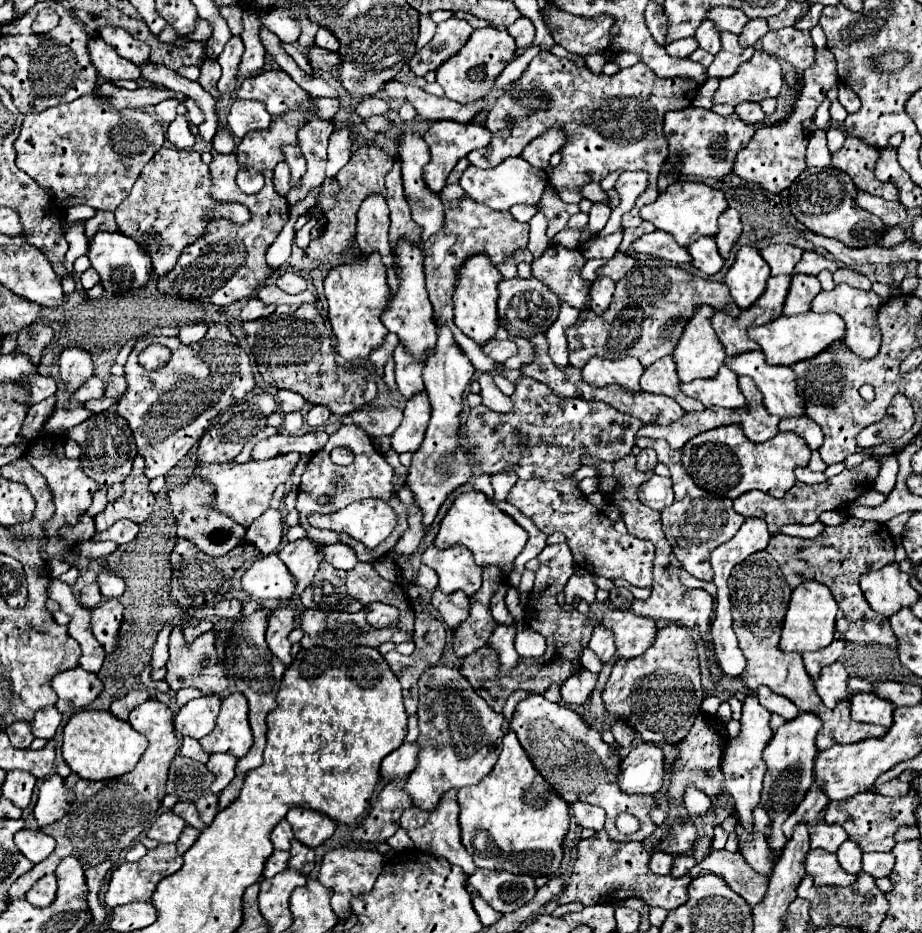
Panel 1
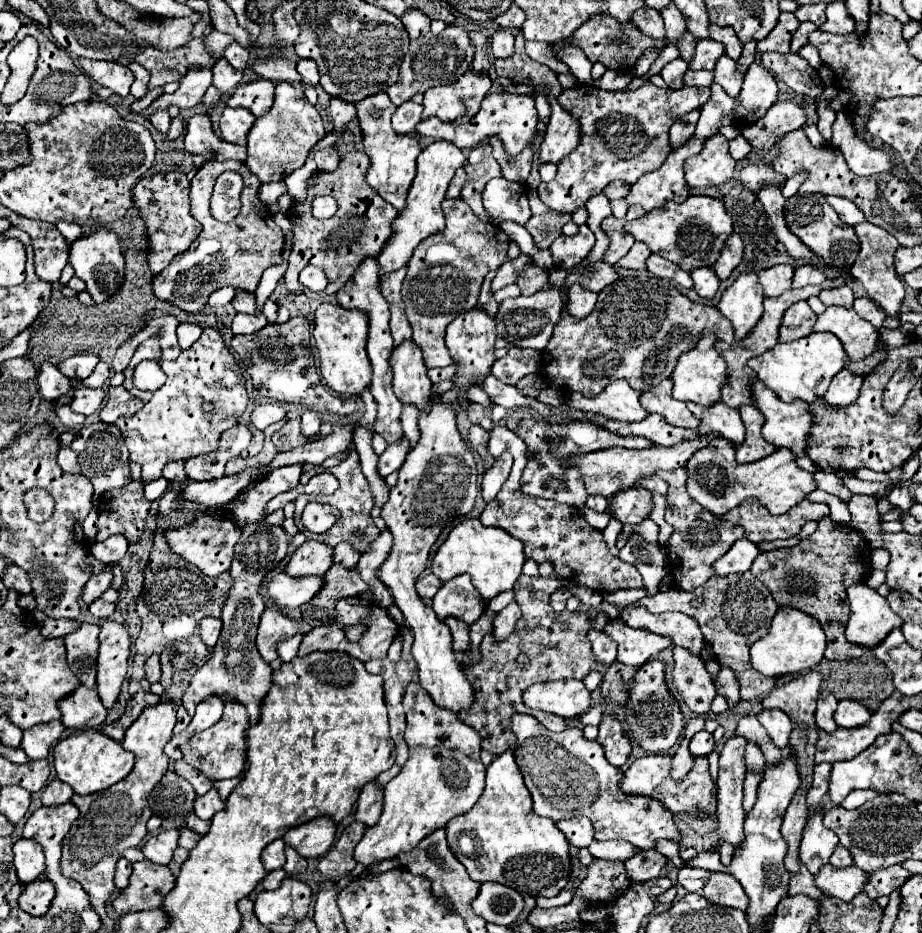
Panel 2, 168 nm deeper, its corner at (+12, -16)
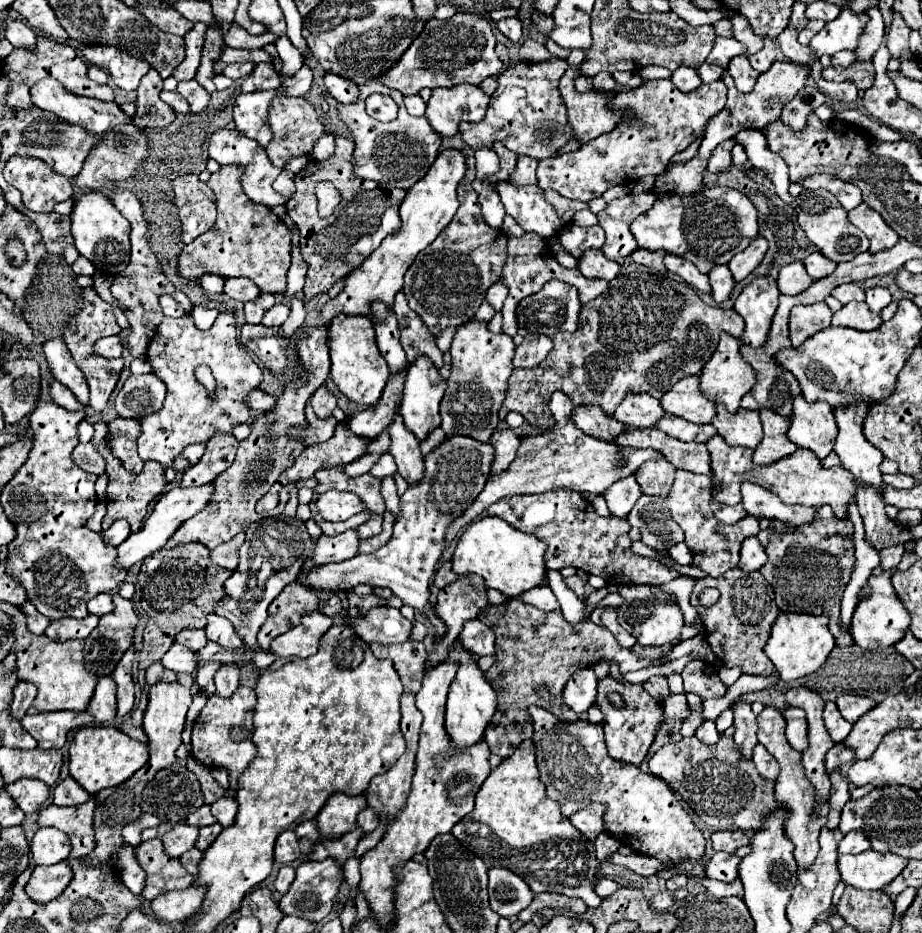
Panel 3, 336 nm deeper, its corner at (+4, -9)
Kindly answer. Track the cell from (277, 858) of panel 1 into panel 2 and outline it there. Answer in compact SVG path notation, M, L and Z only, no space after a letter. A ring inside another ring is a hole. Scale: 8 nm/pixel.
M280 868L280 870L276 870L276 872L270 872L266 878L264 878L264 890L276 890L280 884L282 884L282 880L284 880L284 876L286 876L286 872Z

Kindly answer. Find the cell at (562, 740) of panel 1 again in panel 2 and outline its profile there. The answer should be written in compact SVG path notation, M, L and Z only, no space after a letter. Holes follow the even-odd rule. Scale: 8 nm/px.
M516 714L512 716L512 730L518 736L514 756L532 794L532 808L538 816L554 822L588 816L592 820L596 840L626 840L640 850L654 850L658 840L672 840L680 844L682 834L674 824L672 812L654 798L626 796L620 792L624 772L612 766L600 744L596 740L586 740L580 728L550 732L534 716Z

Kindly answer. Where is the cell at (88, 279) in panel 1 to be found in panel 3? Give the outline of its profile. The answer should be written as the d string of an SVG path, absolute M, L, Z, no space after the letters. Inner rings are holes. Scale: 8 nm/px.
M80 257L74 265L72 265L72 269L74 269L74 273L76 275L88 275L88 277L92 277L94 275L94 265L88 261L88 259L84 259L84 257Z

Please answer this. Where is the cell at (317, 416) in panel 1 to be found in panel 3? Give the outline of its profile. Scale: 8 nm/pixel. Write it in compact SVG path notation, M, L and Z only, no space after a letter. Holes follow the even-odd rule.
M320 387L320 389L312 395L310 405L312 405L312 409L314 409L314 413L316 413L318 419L328 419L328 417L332 415L334 407L336 407L336 397L334 397L332 393L328 393L326 387Z

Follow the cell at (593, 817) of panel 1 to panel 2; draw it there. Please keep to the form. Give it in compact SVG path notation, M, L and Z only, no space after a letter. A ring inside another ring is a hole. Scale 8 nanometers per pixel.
M576 816L576 818L570 818L570 820L560 820L556 826L564 832L568 842L576 848L586 848L594 840L592 822L584 816Z

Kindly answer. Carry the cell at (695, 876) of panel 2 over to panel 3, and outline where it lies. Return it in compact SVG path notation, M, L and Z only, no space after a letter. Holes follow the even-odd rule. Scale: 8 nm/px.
M714 853L706 865L704 865L704 877L708 879L720 879L720 881L734 881L738 877L738 869L736 865L740 863L738 857L730 855L730 853Z

